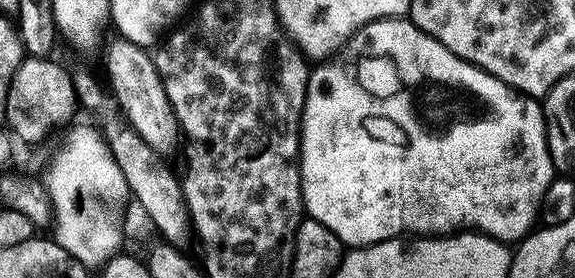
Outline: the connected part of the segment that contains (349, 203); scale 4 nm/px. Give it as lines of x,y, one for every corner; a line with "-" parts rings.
405,16
368,22
336,54
312,67
309,87
305,90
305,107
301,109
299,169
301,200
308,217
327,224
327,228
331,228
331,232
335,232
335,236
339,236
339,240
349,248
374,246
377,242
402,236
452,236
458,232
480,232
506,244
516,243
534,229
533,221
538,221
545,193
555,177
549,140
545,137
542,103
514,90
486,70
464,62

